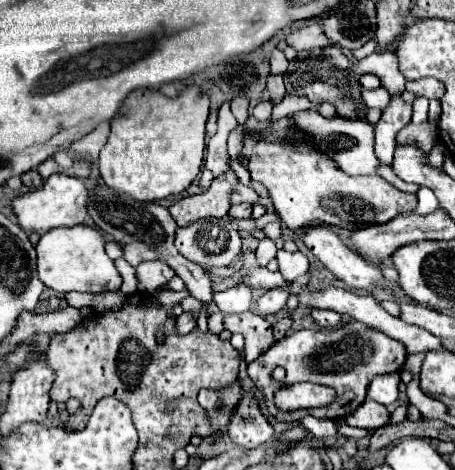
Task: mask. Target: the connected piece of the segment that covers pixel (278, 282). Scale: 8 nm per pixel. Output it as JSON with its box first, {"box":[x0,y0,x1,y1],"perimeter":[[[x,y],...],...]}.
{"box":[240,254,294,294],"perimeter":[[[246,254],[244,264],[242,264],[240,270],[246,272],[246,276],[242,278],[242,284],[248,286],[250,290],[276,290],[276,288],[282,288],[282,290],[294,294],[292,282],[288,282],[288,280],[280,274],[280,270],[270,272],[268,268],[258,266],[254,254]]]}

